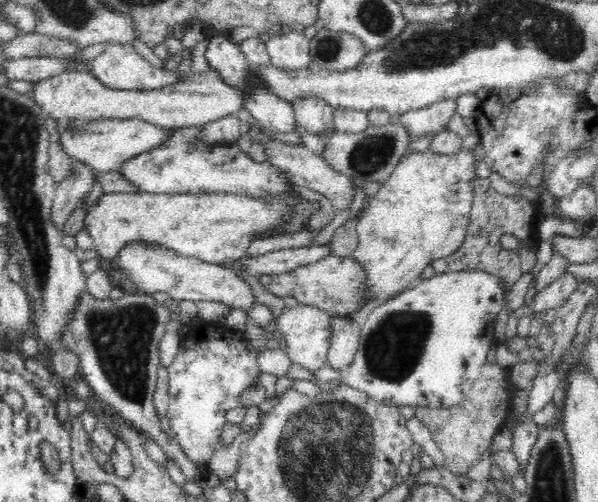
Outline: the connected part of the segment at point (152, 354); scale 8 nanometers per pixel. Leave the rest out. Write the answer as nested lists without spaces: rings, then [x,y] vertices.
[[[85,291],[73,311],[69,325],[63,329],[61,342],[79,358],[79,376],[91,387],[96,400],[115,408],[119,417],[138,430],[146,431],[158,443],[165,455],[173,458],[186,477],[195,481],[196,466],[185,456],[171,434],[160,429],[156,415],[154,394],[157,369],[160,365],[159,342],[169,323],[168,306],[147,293],[124,295],[119,300],[98,299]]]

